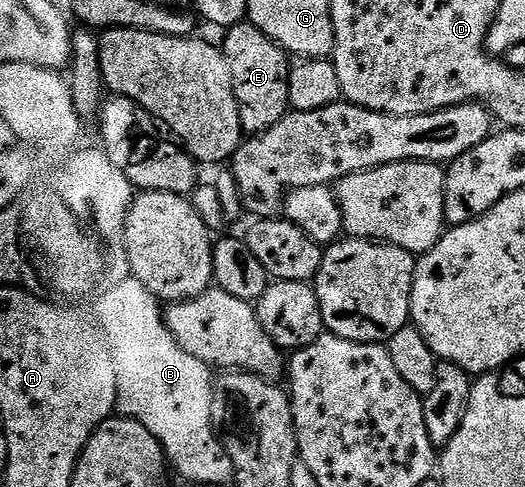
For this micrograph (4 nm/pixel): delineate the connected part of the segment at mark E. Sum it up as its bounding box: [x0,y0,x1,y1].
[221,21,292,133]

